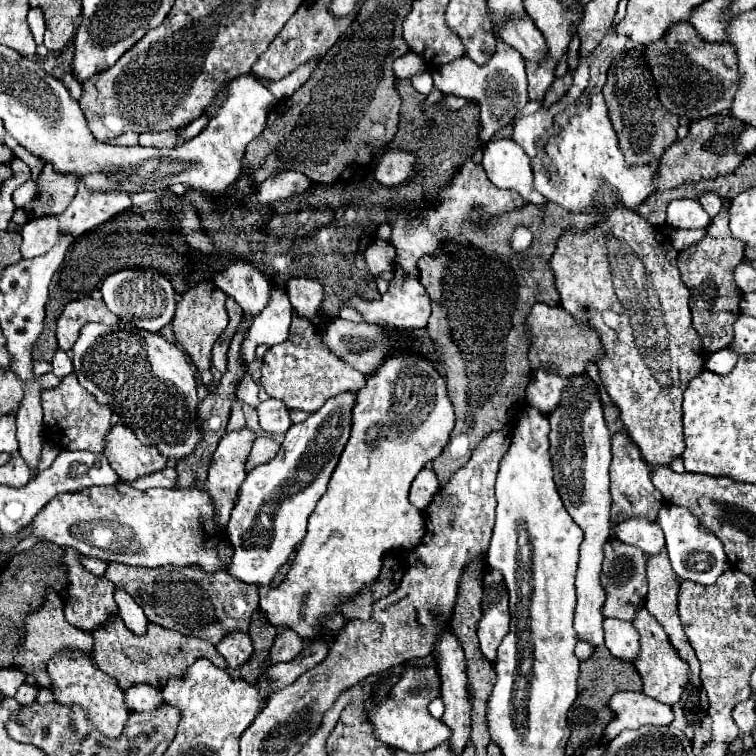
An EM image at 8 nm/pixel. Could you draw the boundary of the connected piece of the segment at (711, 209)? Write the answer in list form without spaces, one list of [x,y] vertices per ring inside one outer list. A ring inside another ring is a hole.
[[[703,192],[700,197],[698,197],[698,201],[700,201],[700,205],[704,207],[704,211],[706,211],[710,217],[716,217],[716,215],[720,213],[720,209],[722,209],[722,199],[720,199],[719,195],[715,192]]]

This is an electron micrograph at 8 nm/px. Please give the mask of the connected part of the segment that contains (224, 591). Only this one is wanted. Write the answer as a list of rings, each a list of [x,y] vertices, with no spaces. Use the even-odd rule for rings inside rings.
[[[108,563],[104,577],[118,589],[124,589],[144,609],[148,621],[184,635],[206,639],[214,645],[224,633],[248,631],[250,617],[258,609],[258,587],[242,583],[228,571],[208,575],[192,567],[136,569],[122,563]]]

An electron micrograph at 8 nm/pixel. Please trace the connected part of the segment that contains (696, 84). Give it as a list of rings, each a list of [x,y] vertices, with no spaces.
[[[684,23],[668,33],[668,41],[656,41],[652,49],[646,49],[646,57],[652,75],[656,77],[662,105],[676,115],[694,121],[730,109],[740,85],[740,71],[736,49],[728,41],[708,43],[690,23]]]

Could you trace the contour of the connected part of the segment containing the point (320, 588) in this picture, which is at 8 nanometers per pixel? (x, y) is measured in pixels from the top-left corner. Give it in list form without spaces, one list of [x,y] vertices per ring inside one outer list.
[[[394,349],[376,375],[368,377],[366,385],[358,391],[352,413],[352,435],[328,481],[326,493],[308,519],[308,533],[292,559],[288,575],[274,589],[260,589],[260,611],[270,625],[292,629],[302,641],[336,635],[344,627],[346,619],[340,607],[354,599],[362,587],[378,579],[382,555],[388,549],[412,549],[424,537],[424,513],[408,501],[408,489],[418,471],[442,453],[452,429],[454,409],[448,401],[444,377],[438,375],[434,365],[424,357]]]

